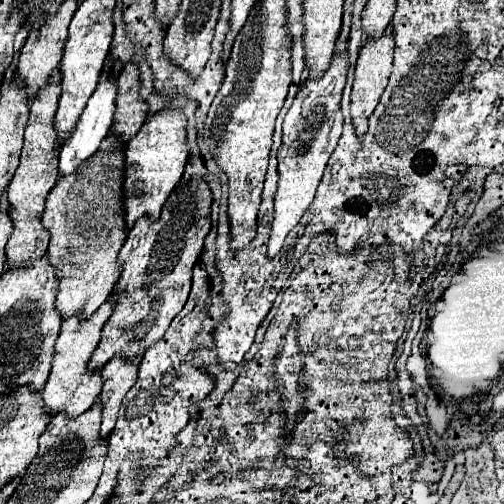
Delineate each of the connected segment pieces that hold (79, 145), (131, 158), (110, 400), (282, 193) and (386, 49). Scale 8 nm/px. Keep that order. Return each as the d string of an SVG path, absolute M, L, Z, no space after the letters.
M107 69L107 71L101 75L99 85L97 85L95 93L91 95L87 107L83 109L81 117L77 119L71 137L69 137L69 139L63 143L63 147L61 147L61 157L59 157L59 173L61 173L61 175L75 173L75 167L77 167L79 163L83 163L87 157L91 157L91 155L99 149L99 143L107 137L107 133L109 133L111 125L113 125L113 113L115 113L115 97L117 97L117 91L119 91L117 73L113 73L111 69Z
M165 107L163 111L149 115L139 133L127 143L125 153L125 219L127 227L131 227L141 215L159 217L163 203L185 171L189 159L185 113Z
M113 357L103 369L103 391L99 395L103 403L103 423L101 423L101 435L109 437L109 433L115 427L117 413L121 407L121 401L125 393L135 385L137 373L139 373L139 361L127 361L123 357Z
M347 43L333 53L327 71L319 79L307 79L301 83L297 97L283 121L283 145L277 153L279 159L279 187L275 195L275 219L269 237L269 257L275 257L283 247L287 233L299 223L301 215L315 197L321 175L327 167L331 153L343 133L343 113L341 113L341 93L345 89L345 79L349 71Z
M385 31L381 37L369 37L365 41L365 45L361 47L361 53L357 59L357 69L355 69L353 93L351 93L351 117L353 117L353 125L359 135L363 135L367 131L367 119L373 113L373 109L377 107L381 93L387 87L389 75L393 71L393 47L395 47L393 31Z

